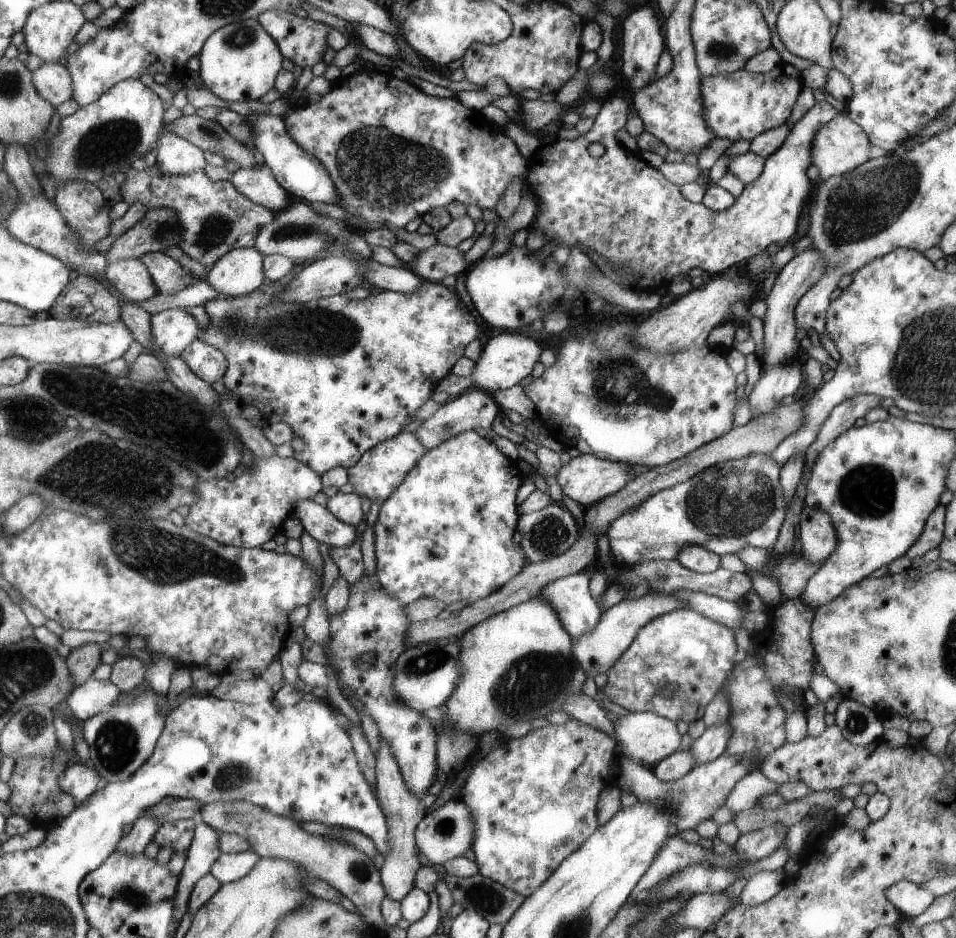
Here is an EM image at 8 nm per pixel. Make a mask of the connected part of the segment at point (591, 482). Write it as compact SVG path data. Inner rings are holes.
M582 453L562 466L560 472L556 474L556 480L563 496L574 500L584 510L596 505L596 502L603 501L604 498L611 497L612 494L619 493L624 486L628 485L628 482L631 482L632 478L626 463L610 462L610 460L596 458L592 454Z

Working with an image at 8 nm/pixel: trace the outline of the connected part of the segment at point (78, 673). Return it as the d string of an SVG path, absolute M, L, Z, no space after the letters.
M85 644L75 648L69 654L68 666L71 666L72 676L76 679L76 686L84 686L93 677L96 668L102 664L101 644Z

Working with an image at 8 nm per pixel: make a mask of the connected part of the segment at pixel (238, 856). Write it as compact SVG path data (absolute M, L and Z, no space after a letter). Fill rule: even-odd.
M252 850L222 853L211 866L211 873L221 884L244 878L257 863L259 856Z

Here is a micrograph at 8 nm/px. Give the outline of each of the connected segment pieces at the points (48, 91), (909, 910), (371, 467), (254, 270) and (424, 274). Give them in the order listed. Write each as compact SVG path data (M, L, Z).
M45 62L34 72L36 88L54 107L74 99L75 83L72 72L64 64Z
M913 880L899 881L887 891L887 898L902 917L916 918L924 913L935 897Z
M401 432L396 437L388 438L388 441L380 442L363 455L359 463L348 469L350 484L356 489L357 495L366 496L372 503L387 502L397 489L404 483L404 478L416 467L416 462L427 454L427 448L420 443L415 434Z
M254 247L233 249L209 269L205 279L220 295L250 294L266 281L263 255Z
M437 243L428 250L420 250L416 262L412 262L411 269L423 281L441 283L445 277L457 277L471 267L464 258L464 252L458 247L449 248Z

